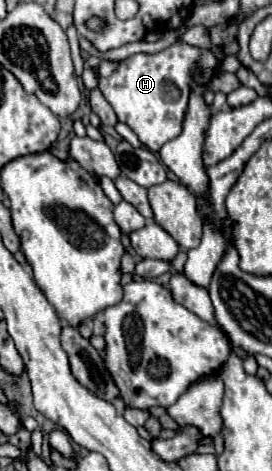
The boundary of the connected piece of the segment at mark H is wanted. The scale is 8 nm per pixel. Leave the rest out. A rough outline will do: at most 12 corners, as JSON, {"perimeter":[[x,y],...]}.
{"perimeter":[[179,40],[121,60],[99,90],[157,154],[183,130],[213,50]]}

